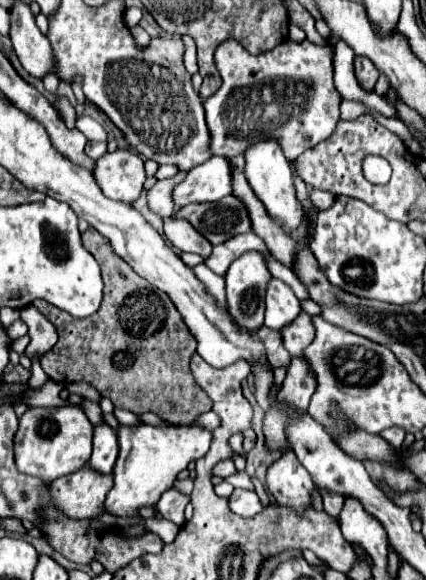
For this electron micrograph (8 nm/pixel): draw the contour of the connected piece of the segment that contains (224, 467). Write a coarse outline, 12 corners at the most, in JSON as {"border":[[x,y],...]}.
{"border":[[231,459],[215,465],[211,475],[229,477],[235,473]]}

